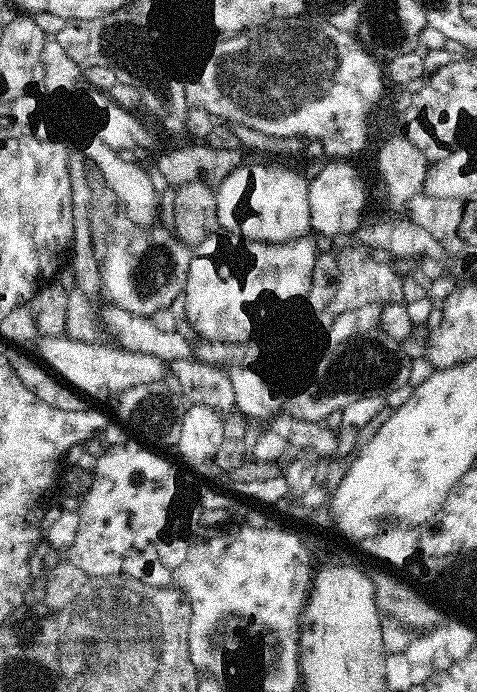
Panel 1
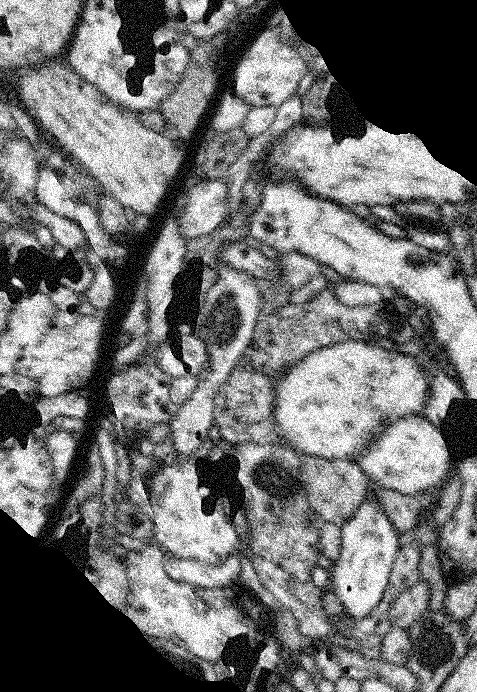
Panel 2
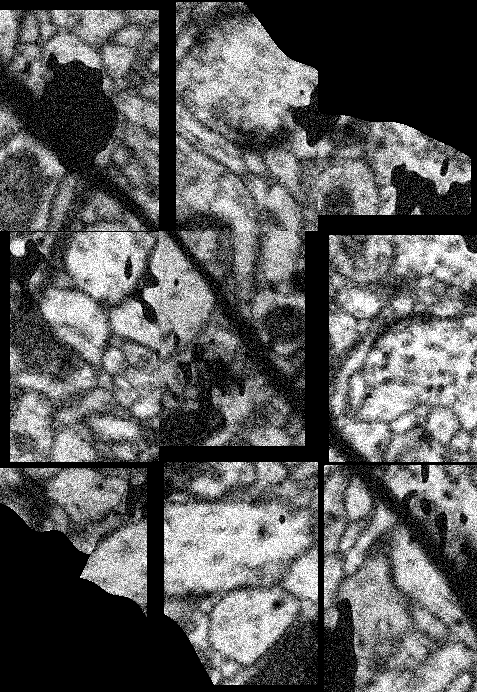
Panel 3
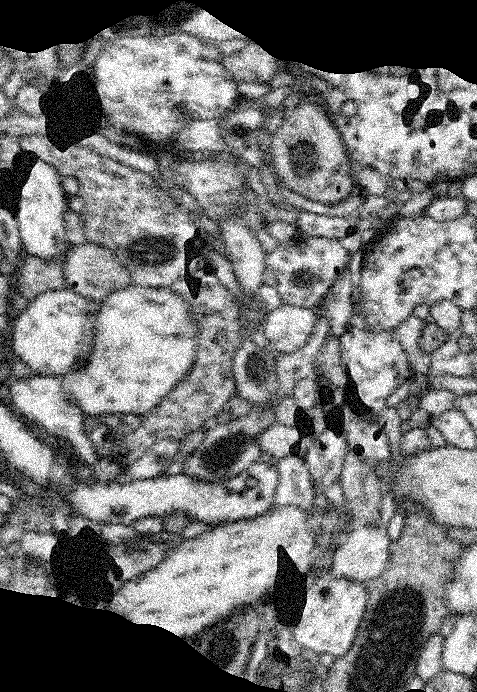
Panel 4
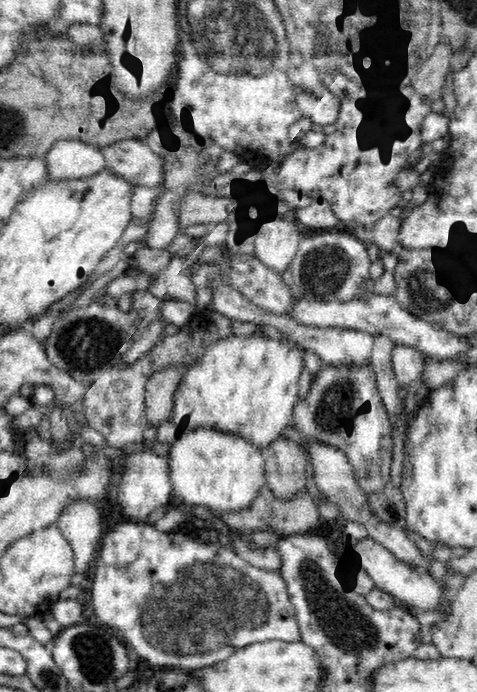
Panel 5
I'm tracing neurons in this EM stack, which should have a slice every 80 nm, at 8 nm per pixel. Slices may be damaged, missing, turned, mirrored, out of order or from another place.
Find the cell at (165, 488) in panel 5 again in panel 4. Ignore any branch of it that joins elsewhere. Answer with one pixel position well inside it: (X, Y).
(40, 398)

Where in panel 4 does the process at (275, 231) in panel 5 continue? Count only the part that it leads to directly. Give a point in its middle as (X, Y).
(288, 327)

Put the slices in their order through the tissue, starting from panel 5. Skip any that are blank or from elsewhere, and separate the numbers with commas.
5, 1, 3, 4, 2

